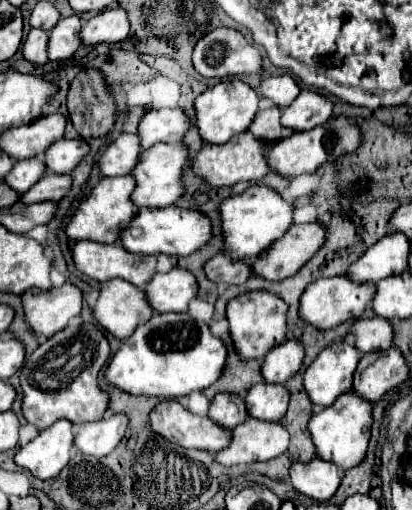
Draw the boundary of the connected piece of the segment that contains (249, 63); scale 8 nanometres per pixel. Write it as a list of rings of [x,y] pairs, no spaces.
[[[217,28],[205,34],[195,50],[193,50],[193,68],[203,78],[229,78],[229,76],[241,76],[241,74],[255,74],[261,70],[261,54],[259,50],[249,44],[237,30],[233,28]]]

